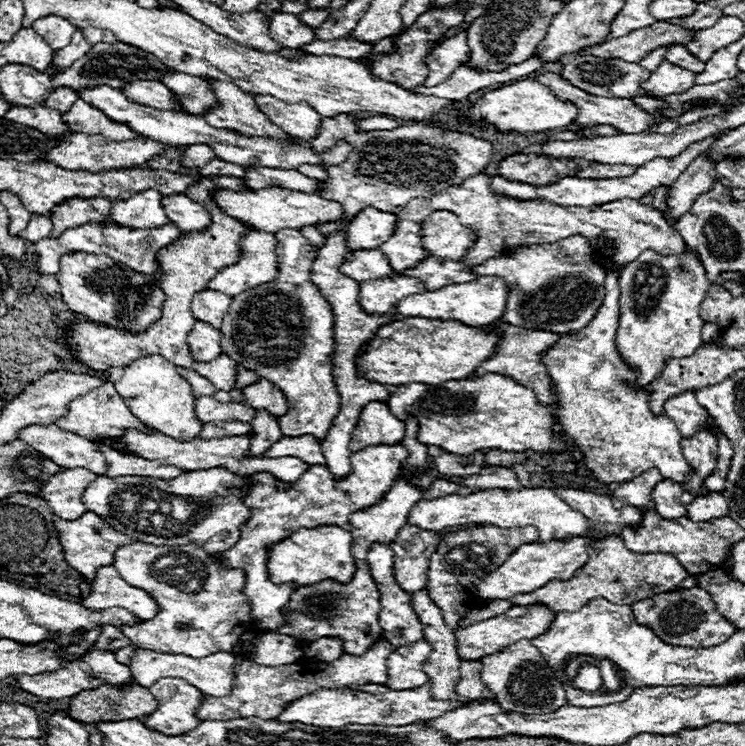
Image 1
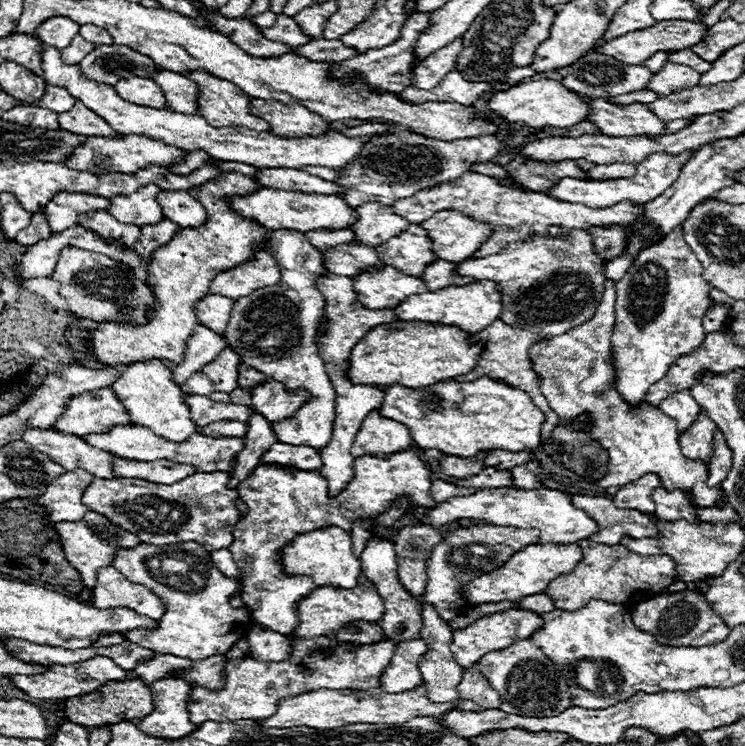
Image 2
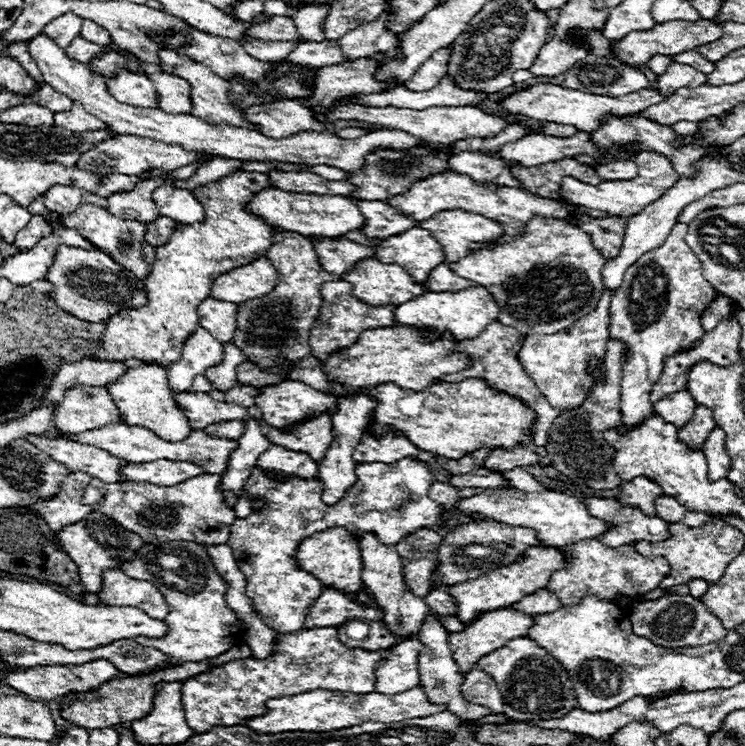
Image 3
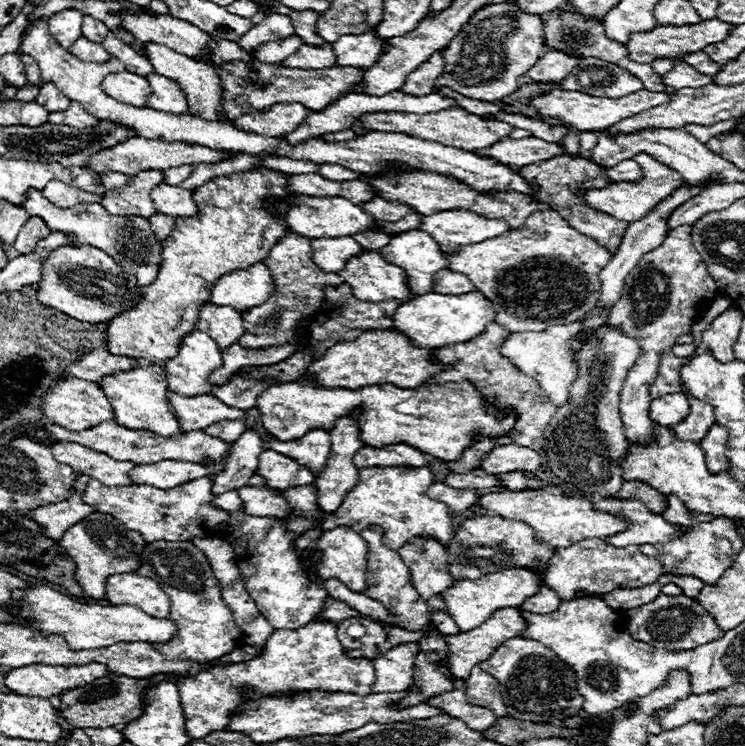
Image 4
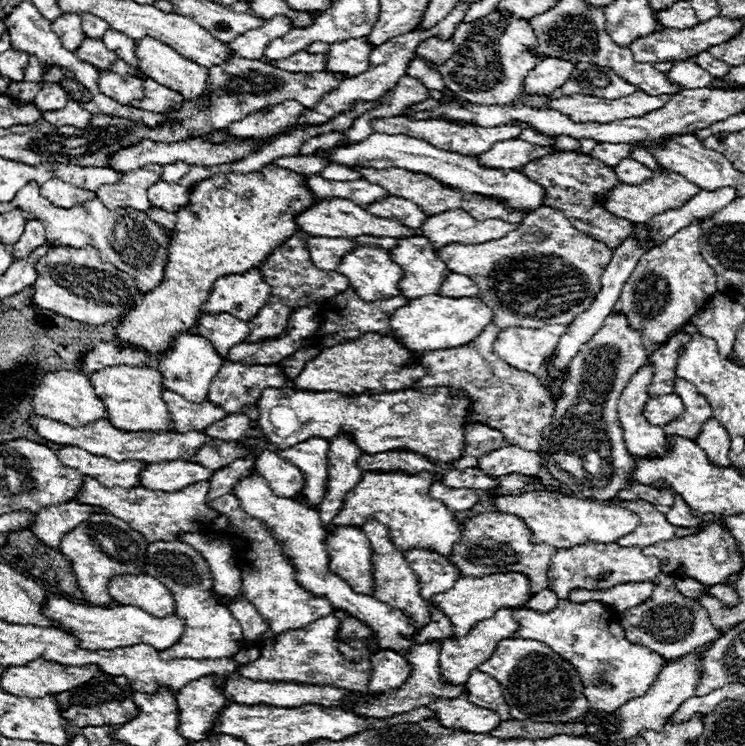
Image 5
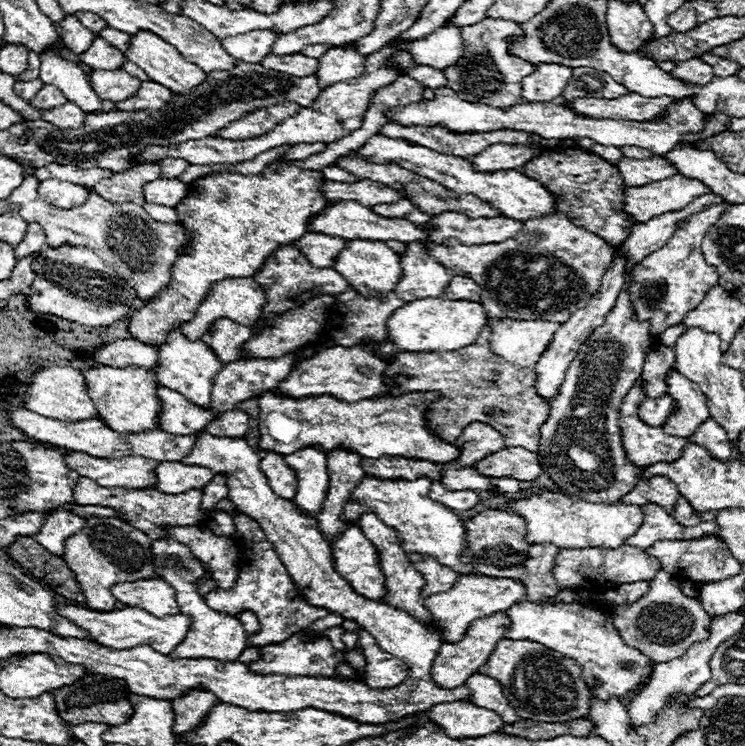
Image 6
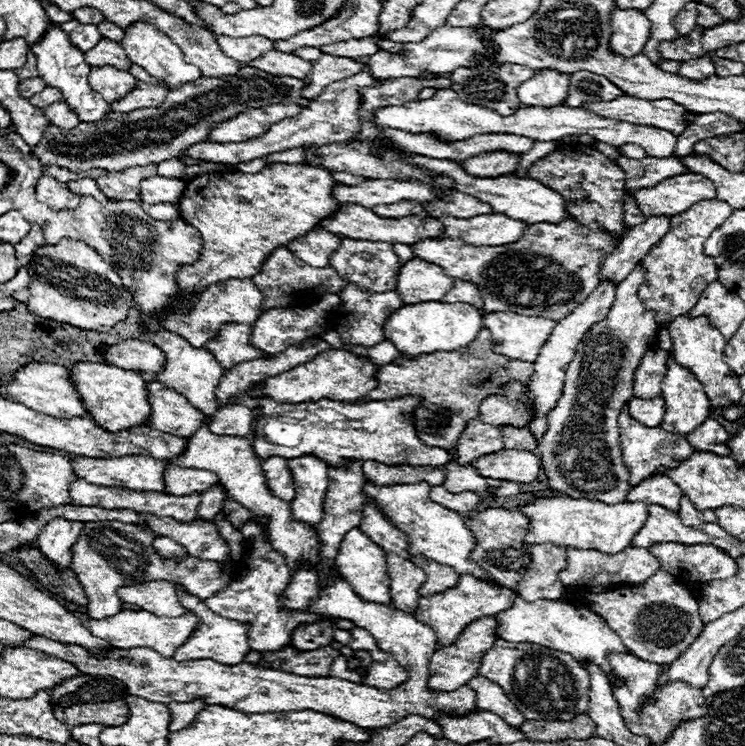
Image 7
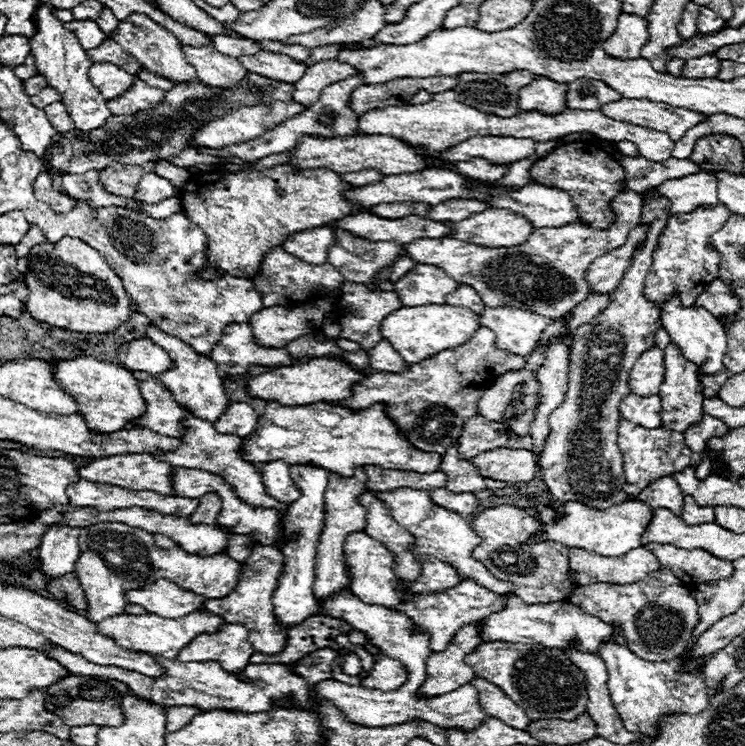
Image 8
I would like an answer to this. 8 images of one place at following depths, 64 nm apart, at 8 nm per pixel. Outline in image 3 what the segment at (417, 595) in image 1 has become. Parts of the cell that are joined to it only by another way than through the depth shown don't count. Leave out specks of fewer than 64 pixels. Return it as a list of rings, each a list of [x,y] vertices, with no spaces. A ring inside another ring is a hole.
[[[430,614],[430,618],[426,618],[426,626],[422,626],[422,630],[418,632],[418,640],[424,644],[424,650],[420,654],[420,662],[418,662],[418,670],[420,670],[420,686],[424,686],[424,692],[428,696],[428,702],[432,704],[444,704],[446,710],[450,710],[454,716],[466,720],[466,722],[476,722],[482,716],[492,714],[486,706],[478,706],[472,702],[466,702],[462,696],[462,674],[458,672],[456,662],[452,660],[452,652],[448,648],[448,632],[442,628],[442,624],[438,622],[438,618],[434,614]]]

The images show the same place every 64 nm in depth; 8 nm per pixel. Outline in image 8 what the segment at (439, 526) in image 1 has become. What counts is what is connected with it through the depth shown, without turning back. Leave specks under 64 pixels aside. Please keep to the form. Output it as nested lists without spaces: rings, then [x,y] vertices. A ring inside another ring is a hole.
[[[628,500],[624,504],[612,506],[608,510],[592,510],[582,506],[580,502],[568,502],[566,504],[566,516],[558,522],[554,522],[554,510],[550,506],[544,506],[538,514],[544,534],[542,540],[560,542],[568,548],[582,548],[590,552],[598,552],[602,556],[622,556],[630,550],[636,550],[642,546],[642,534],[646,532],[650,520],[652,520],[652,508],[648,508],[640,500]]]

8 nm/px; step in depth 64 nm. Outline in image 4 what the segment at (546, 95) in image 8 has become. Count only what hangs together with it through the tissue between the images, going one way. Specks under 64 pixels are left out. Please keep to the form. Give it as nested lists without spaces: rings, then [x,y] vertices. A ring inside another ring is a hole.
[[[546,52],[536,66],[528,70],[528,78],[532,82],[560,82],[564,80],[574,66],[578,66],[578,58],[562,54],[562,52]]]

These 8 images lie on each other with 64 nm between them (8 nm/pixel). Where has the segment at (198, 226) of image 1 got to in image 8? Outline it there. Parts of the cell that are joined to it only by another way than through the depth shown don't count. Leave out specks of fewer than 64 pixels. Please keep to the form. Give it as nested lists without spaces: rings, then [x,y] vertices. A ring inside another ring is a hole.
[[[150,172],[150,174],[144,174],[140,178],[134,198],[144,202],[144,204],[156,204],[164,198],[172,198],[172,196],[178,196],[178,194],[180,194],[180,190],[174,188],[168,180],[164,180],[160,176],[156,176],[154,172]]]

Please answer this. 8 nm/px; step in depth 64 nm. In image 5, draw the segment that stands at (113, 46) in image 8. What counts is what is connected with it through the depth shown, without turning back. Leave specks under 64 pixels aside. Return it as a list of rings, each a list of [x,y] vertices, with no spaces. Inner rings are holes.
[[[86,38],[86,42],[82,42],[82,46],[76,50],[76,54],[84,62],[90,62],[92,66],[96,66],[98,70],[108,70],[110,64],[114,60],[118,60],[118,56],[112,50],[108,50],[104,46],[104,42],[98,38]]]

